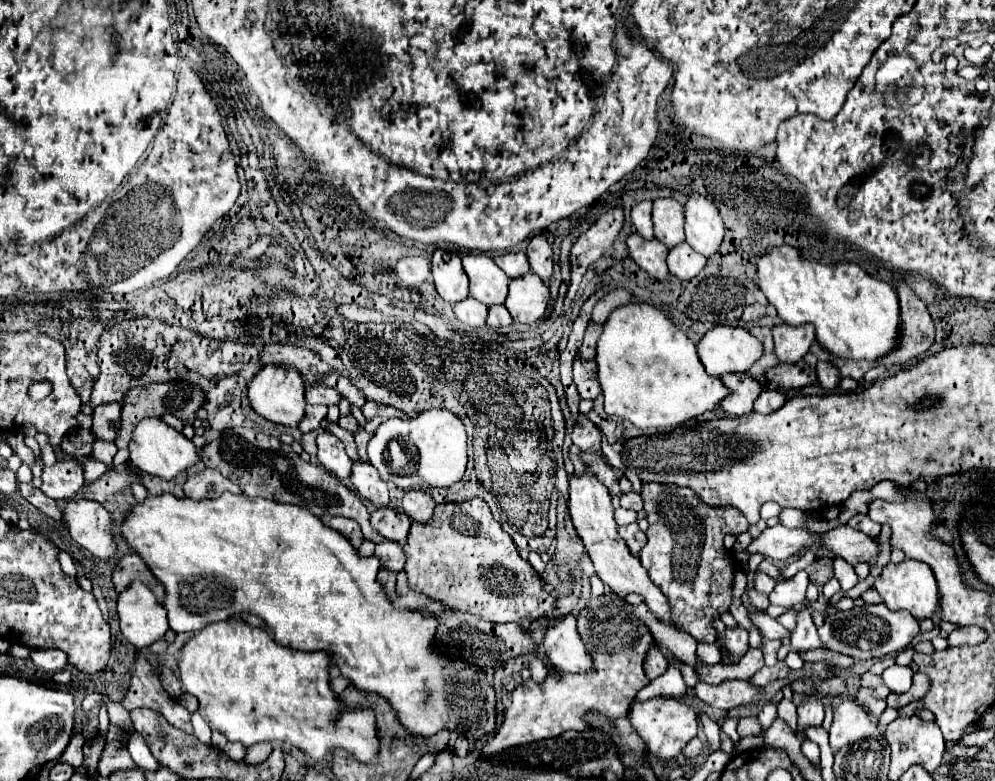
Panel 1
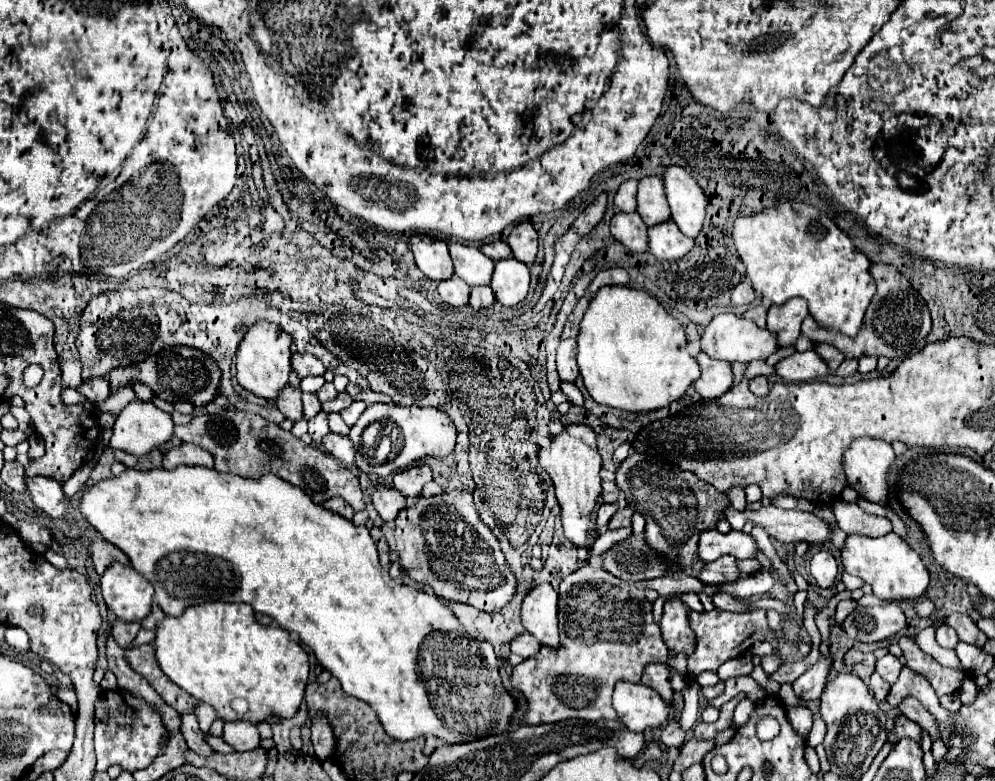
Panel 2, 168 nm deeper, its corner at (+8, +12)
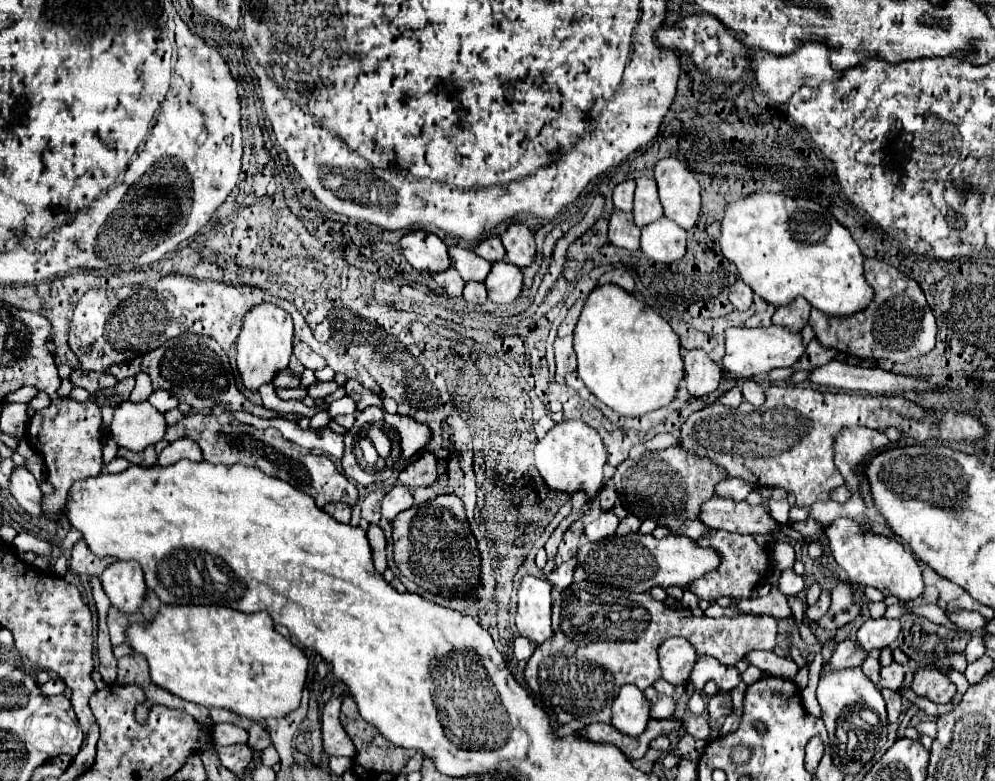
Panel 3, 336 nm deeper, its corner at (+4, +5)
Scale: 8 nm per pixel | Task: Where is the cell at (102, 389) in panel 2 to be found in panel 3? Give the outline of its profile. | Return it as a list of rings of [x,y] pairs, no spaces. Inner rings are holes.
[[[72,371],[70,381],[74,387],[82,387],[88,393],[96,393],[100,389],[100,373],[96,371]]]

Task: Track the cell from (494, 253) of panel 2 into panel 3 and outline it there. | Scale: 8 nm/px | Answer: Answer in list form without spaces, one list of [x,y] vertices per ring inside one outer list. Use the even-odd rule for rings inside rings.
[[[486,237],[486,239],[482,239],[480,243],[476,243],[474,253],[478,253],[484,259],[488,259],[490,263],[502,261],[506,257],[504,255],[504,245],[500,243],[500,237]]]

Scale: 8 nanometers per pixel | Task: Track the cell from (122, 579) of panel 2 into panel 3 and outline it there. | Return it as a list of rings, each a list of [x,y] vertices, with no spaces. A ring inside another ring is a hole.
[[[114,561],[100,575],[100,581],[114,607],[124,613],[140,609],[146,595],[146,583],[136,561]]]

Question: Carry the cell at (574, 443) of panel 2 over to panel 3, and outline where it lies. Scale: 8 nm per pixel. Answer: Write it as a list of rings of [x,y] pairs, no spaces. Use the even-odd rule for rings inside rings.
[[[566,419],[556,423],[534,447],[536,469],[544,477],[546,485],[556,491],[584,491],[592,499],[602,485],[602,467],[606,463],[606,447],[596,429],[580,419]]]

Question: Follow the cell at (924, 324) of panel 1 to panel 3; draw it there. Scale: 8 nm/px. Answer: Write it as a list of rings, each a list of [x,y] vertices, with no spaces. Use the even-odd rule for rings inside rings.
[[[864,259],[864,277],[874,289],[872,303],[864,311],[848,317],[830,317],[818,309],[812,309],[810,325],[816,339],[824,347],[832,347],[844,355],[874,361],[892,359],[894,363],[904,363],[932,351],[936,345],[938,327],[920,285],[912,277],[900,273],[896,267],[876,259]]]

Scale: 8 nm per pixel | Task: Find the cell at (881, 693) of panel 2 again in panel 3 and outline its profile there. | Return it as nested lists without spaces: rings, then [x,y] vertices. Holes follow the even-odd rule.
[[[880,691],[884,695],[884,701],[886,701],[886,707],[888,707],[888,721],[890,723],[896,723],[900,713],[902,713],[902,697],[898,691]]]

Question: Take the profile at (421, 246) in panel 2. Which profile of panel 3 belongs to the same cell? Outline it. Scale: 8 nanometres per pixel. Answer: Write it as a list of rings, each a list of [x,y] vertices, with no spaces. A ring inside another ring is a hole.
[[[410,231],[400,239],[400,247],[408,263],[418,271],[444,271],[450,267],[448,249],[440,237],[430,231]]]

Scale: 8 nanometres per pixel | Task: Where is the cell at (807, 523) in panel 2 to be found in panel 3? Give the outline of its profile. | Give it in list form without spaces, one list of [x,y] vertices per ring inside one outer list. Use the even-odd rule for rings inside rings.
[[[716,493],[700,505],[698,519],[712,529],[724,529],[740,535],[768,535],[780,531],[780,525],[762,505],[752,507],[746,501],[734,501]]]

